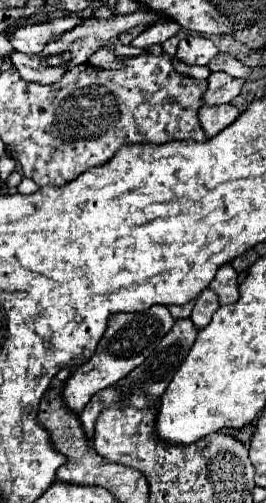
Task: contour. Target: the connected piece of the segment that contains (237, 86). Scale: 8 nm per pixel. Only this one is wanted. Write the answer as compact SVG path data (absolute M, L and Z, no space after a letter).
M212 72L208 78L208 90L204 94L204 104L228 104L242 90L244 80L234 78L226 72Z

